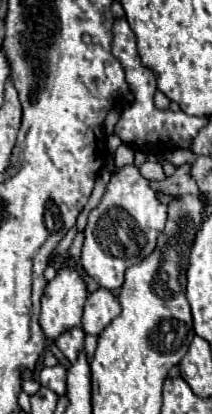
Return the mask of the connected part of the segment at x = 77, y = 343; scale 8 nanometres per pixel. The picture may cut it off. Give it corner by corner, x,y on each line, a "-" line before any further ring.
77,327
77,329
71,329
69,333
63,333
57,339
57,347
69,359
69,363
75,363
79,353
83,351
83,341
85,341
85,333
81,327

